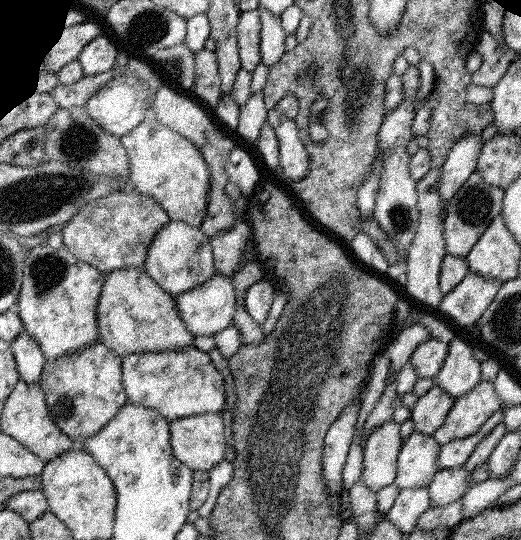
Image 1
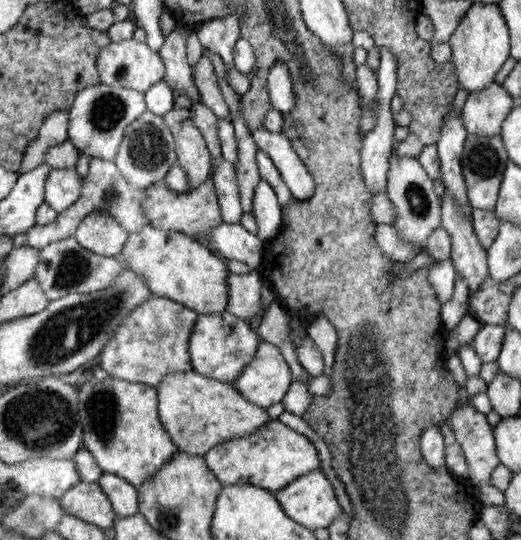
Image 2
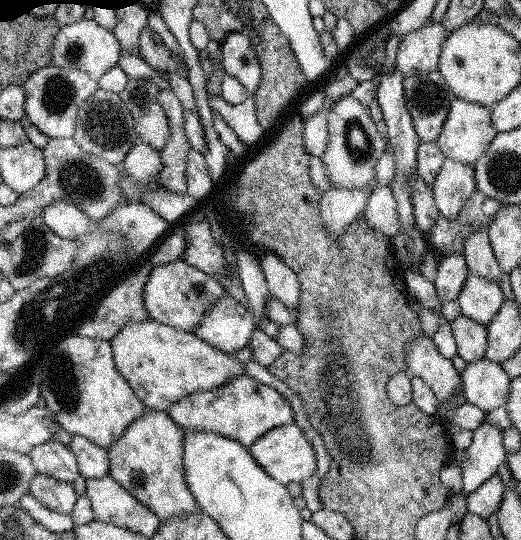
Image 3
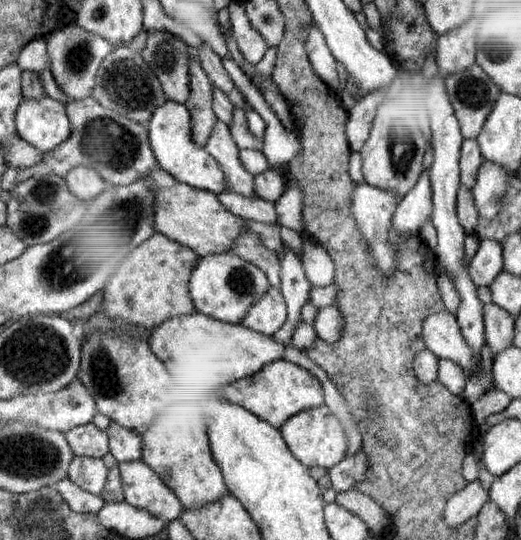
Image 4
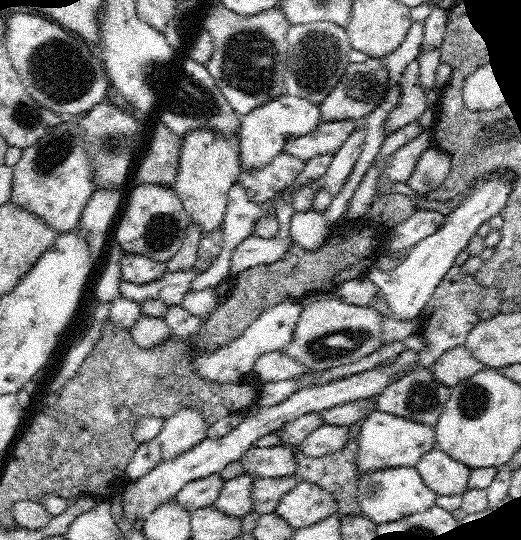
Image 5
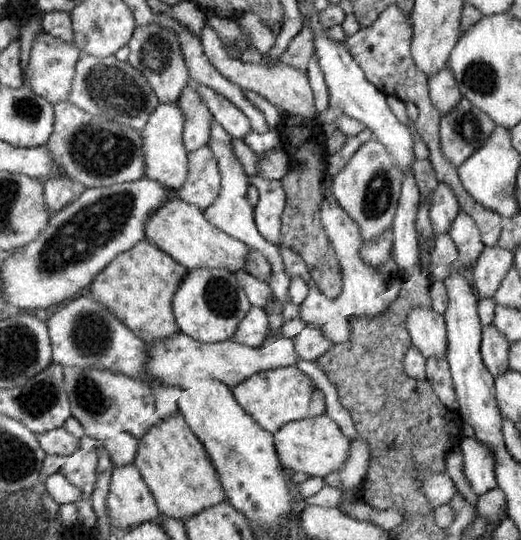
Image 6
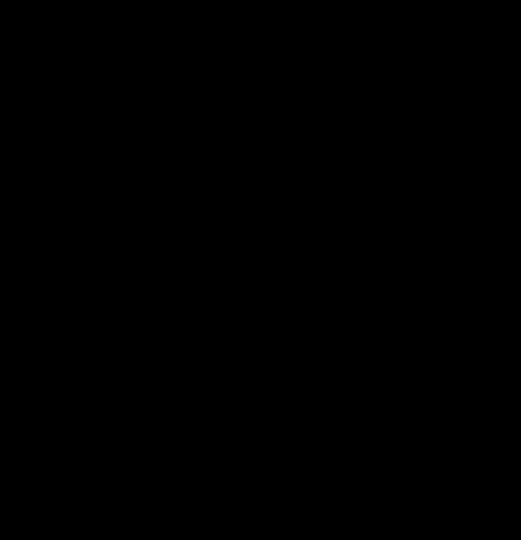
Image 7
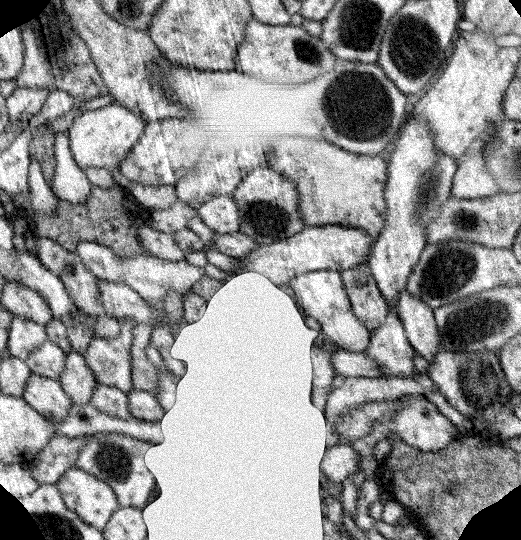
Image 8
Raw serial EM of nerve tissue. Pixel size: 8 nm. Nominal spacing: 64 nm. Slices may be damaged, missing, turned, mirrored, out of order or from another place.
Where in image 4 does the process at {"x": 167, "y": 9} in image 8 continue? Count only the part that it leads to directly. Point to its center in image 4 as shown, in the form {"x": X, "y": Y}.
{"x": 176, "y": 446}

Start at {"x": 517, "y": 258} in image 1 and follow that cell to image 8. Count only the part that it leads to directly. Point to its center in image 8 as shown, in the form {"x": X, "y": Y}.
{"x": 130, "y": 466}

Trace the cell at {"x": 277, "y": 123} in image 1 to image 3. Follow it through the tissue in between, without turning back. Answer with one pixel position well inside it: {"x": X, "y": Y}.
{"x": 243, "y": 118}

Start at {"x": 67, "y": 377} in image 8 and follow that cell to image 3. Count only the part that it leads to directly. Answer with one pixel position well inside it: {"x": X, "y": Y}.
{"x": 453, "y": 272}

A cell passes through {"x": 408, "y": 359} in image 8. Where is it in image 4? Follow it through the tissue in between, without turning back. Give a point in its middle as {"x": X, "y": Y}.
{"x": 200, "y": 105}

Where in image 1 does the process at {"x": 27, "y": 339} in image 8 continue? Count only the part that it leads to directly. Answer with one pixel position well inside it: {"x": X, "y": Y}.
{"x": 459, "y": 375}

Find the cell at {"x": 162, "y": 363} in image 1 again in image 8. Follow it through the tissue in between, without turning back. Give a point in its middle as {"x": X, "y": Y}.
{"x": 168, "y": 150}

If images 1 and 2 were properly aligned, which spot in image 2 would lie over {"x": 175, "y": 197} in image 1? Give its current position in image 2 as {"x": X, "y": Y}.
{"x": 187, "y": 290}

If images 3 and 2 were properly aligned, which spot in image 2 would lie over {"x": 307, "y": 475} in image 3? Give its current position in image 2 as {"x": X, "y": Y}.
{"x": 337, "y": 526}

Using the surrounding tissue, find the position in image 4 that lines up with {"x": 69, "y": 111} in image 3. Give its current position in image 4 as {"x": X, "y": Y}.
{"x": 92, "y": 72}

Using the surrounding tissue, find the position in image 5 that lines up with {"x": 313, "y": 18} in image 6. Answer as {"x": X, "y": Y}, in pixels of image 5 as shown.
{"x": 465, "y": 221}

